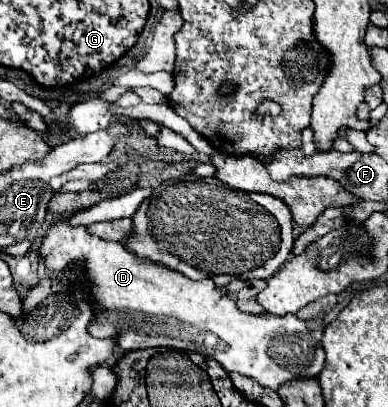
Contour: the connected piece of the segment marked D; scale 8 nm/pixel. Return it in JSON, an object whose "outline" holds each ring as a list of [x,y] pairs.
{"outline":[[[57,222],[47,238],[43,240],[39,254],[47,262],[47,270],[57,276],[67,270],[73,262],[85,260],[85,272],[91,280],[93,294],[93,310],[95,320],[91,326],[91,334],[95,338],[107,338],[119,334],[117,348],[121,352],[133,352],[141,348],[175,348],[185,352],[197,352],[205,358],[217,360],[227,372],[239,372],[261,386],[277,390],[283,382],[293,378],[313,378],[319,376],[325,364],[325,352],[321,348],[323,320],[321,322],[301,322],[295,314],[289,316],[273,316],[273,314],[245,314],[237,310],[233,298],[225,296],[225,288],[217,288],[211,278],[193,282],[179,272],[153,264],[149,260],[137,258],[125,250],[121,242],[101,240],[85,232],[85,226],[71,228],[69,222]]]}

